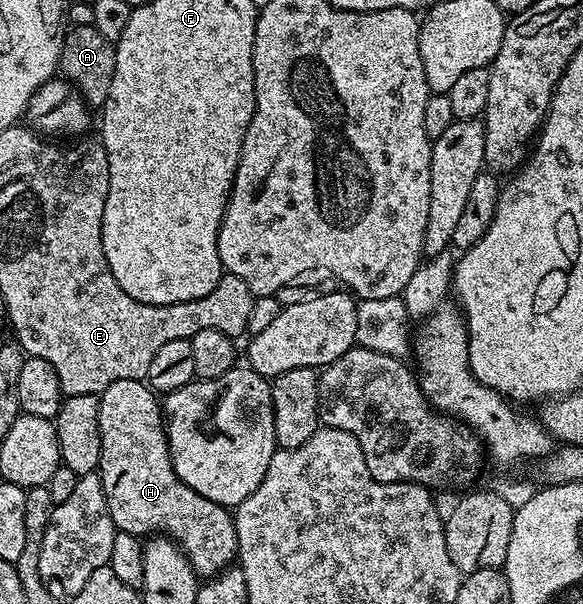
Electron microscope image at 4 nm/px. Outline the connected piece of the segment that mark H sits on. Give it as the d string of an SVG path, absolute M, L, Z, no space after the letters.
M119 379L99 396L99 435L103 439L99 472L113 526L142 539L164 535L176 541L198 578L216 577L230 568L237 555L233 513L226 506L211 503L211 499L203 499L199 491L191 491L175 475L158 394L145 381Z

